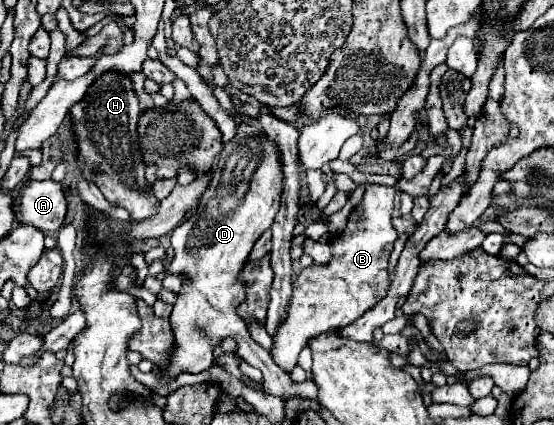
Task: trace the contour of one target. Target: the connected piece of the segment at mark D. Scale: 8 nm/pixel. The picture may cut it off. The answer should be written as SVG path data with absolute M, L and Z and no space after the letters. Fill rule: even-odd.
M241 123L237 129L237 135L223 147L221 159L217 159L217 163L213 165L211 183L205 189L205 195L201 197L201 203L199 203L195 215L185 219L171 233L171 247L175 251L175 257L165 271L169 271L177 277L181 273L185 273L185 279L181 281L181 291L179 291L177 303L173 305L173 311L169 317L175 345L169 351L167 365L159 367L159 373L163 377L175 379L183 371L201 373L201 371L209 369L209 365L213 361L215 343L221 341L223 337L233 337L239 343L239 355L249 365L261 369L263 379L265 379L265 387L271 395L277 395L283 401L287 401L291 397L299 397L305 401L317 401L319 403L317 383L313 379L305 379L301 383L295 383L289 375L285 375L285 371L281 371L273 363L273 359L269 359L269 353L249 337L245 321L237 315L237 307L241 305L241 299L245 299L245 295L247 295L247 283L241 279L241 269L245 267L245 263L249 259L253 243L273 223L273 215L277 215L277 211L279 211L279 193L281 193L281 169L279 169L279 159L277 159L277 147L273 147L273 141L255 123Z

